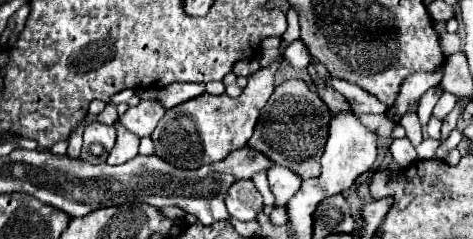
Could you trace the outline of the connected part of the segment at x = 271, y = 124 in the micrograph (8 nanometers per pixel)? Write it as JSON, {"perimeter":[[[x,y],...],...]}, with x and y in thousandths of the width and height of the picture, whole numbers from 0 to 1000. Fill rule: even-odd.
{"perimeter":[[[605,339],[579,372],[562,448],[550,473],[533,582],[520,598],[529,623],[550,632],[575,682],[609,699],[634,749],[664,749],[677,732],[677,657],[685,640],[689,565],[698,523],[698,456],[655,381],[643,339]]]}

